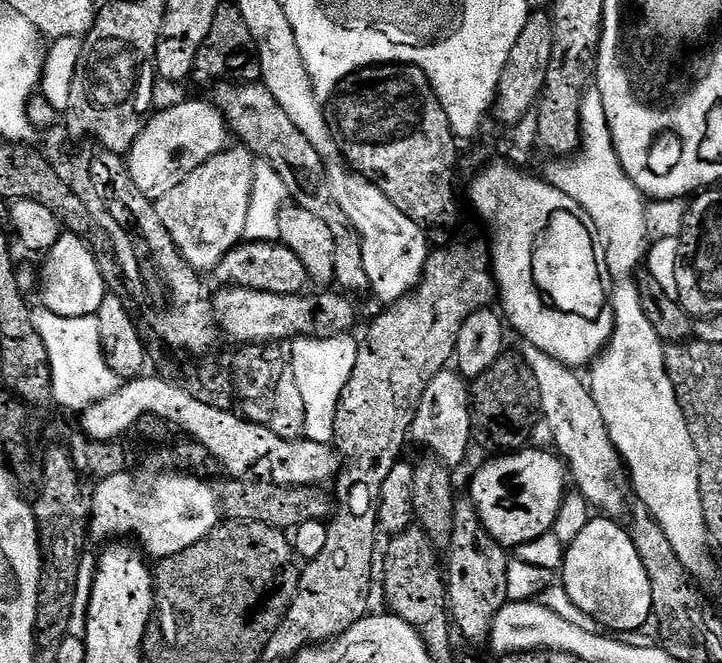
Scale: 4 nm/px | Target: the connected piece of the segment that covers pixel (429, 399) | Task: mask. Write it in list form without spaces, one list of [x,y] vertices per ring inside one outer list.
[[[456,370],[439,372],[426,386],[426,394],[422,394],[422,402],[416,411],[410,433],[411,443],[425,444],[431,455],[438,457],[449,466],[460,464],[468,456],[468,447],[473,447],[472,439],[472,402],[470,384]]]

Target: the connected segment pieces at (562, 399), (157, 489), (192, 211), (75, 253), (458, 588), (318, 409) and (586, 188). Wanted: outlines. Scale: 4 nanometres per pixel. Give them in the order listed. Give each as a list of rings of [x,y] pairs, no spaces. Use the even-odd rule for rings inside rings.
[[[525,343],[523,347],[524,360],[530,370],[534,370],[538,382],[543,423],[552,431],[552,444],[570,473],[571,483],[572,480],[576,483],[573,484],[575,491],[584,495],[593,509],[601,508],[605,517],[619,517],[617,515],[624,508],[624,492],[619,484],[622,461],[612,445],[606,422],[602,422],[602,410],[598,410],[598,402],[594,402],[589,385],[585,381],[583,384],[573,369],[538,350],[538,346]]]
[[[121,470],[115,472],[112,476],[103,477],[99,481],[100,484],[96,488],[96,493],[93,496],[90,496],[90,536],[91,539],[96,540],[108,540],[104,542],[112,542],[117,538],[128,538],[124,536],[137,536],[138,539],[144,543],[143,551],[147,553],[149,557],[153,561],[159,562],[161,560],[165,560],[166,558],[170,558],[174,554],[178,554],[182,550],[189,549],[190,546],[194,545],[195,542],[201,541],[202,538],[206,537],[217,527],[219,523],[221,523],[222,515],[220,516],[220,508],[218,506],[218,498],[215,492],[212,490],[211,486],[205,479],[201,477],[189,476],[187,473],[178,473],[174,470],[167,470],[168,472],[148,472],[146,470],[142,471],[138,476],[128,472],[129,470]]]
[[[236,146],[233,152],[228,151],[201,160],[182,183],[155,201],[162,226],[166,226],[186,263],[197,270],[211,269],[231,248],[244,240],[246,210],[250,210],[252,179],[256,173],[254,157],[243,146]]]
[[[61,233],[58,242],[54,244],[43,260],[45,260],[44,266],[43,264],[41,265],[38,276],[38,290],[42,292],[41,305],[52,313],[58,314],[59,317],[76,318],[95,315],[95,312],[101,308],[108,291],[105,286],[105,280],[98,271],[96,259],[93,258],[92,251],[86,243],[72,233]]]
[[[460,498],[456,501],[454,510],[454,530],[450,538],[450,546],[446,549],[446,583],[448,586],[448,611],[455,631],[460,632],[468,640],[489,639],[492,631],[494,618],[503,610],[505,604],[509,603],[506,594],[506,570],[510,559],[506,554],[505,545],[499,544],[486,530],[486,526],[480,521],[476,512],[476,505],[471,499]]]
[[[351,335],[343,336],[309,336],[291,341],[290,369],[297,379],[299,393],[306,406],[304,436],[319,444],[332,444],[334,441],[334,418],[342,390],[350,382],[354,362],[358,358],[358,344]]]
[[[595,86],[589,87],[582,98],[580,107],[580,146],[574,158],[560,158],[548,168],[546,179],[562,194],[570,194],[582,210],[586,210],[590,224],[593,224],[594,234],[600,240],[600,248],[606,254],[606,266],[609,277],[628,278],[641,267],[644,260],[644,251],[650,247],[646,232],[646,214],[644,213],[646,197],[643,192],[634,186],[634,182],[622,170],[622,162],[618,162],[618,154],[614,150],[614,138],[610,134],[610,126],[606,122],[606,106],[602,106],[602,94]]]

